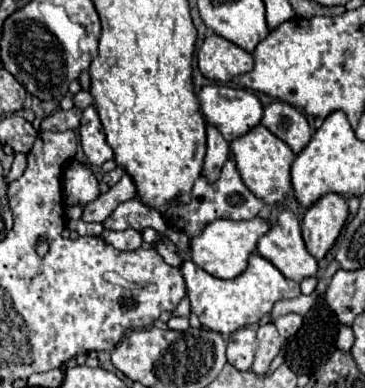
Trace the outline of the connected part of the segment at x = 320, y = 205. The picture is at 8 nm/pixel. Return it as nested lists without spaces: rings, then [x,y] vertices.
[[[327,193],[319,197],[307,211],[301,223],[303,239],[307,251],[315,255],[315,259],[323,259],[325,253],[335,243],[345,219],[349,215],[347,199],[339,193]]]

